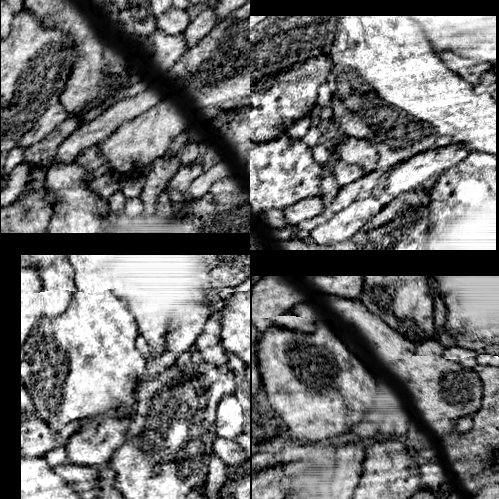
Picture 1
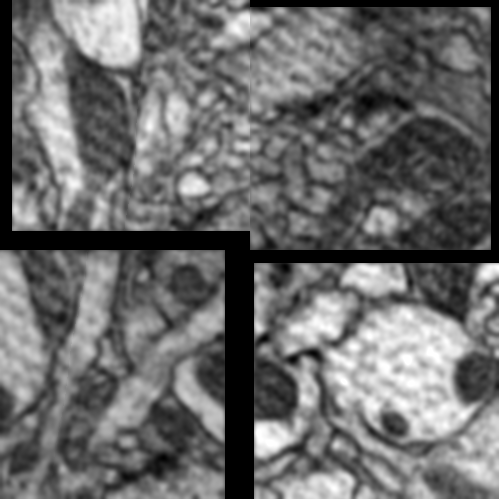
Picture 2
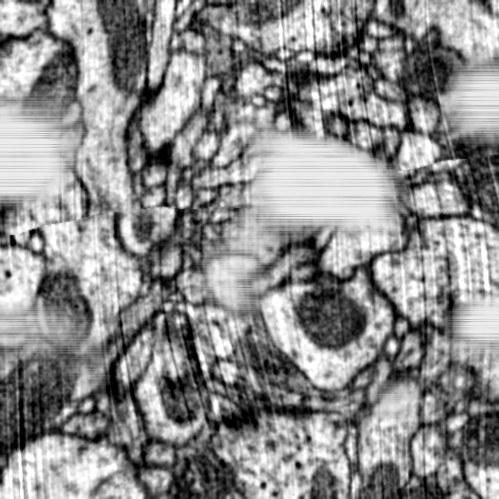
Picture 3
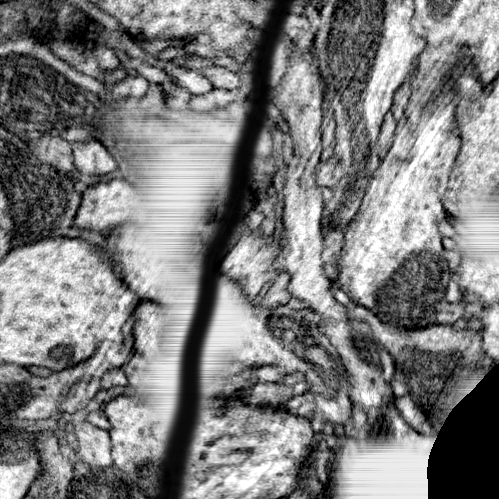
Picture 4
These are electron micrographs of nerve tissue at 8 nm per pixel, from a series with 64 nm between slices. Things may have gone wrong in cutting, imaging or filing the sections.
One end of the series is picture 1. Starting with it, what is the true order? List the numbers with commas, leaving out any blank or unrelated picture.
1, 3, 2, 4

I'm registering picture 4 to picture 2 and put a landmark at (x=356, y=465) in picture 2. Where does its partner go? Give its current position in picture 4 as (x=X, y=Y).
(x=102, y=394)

